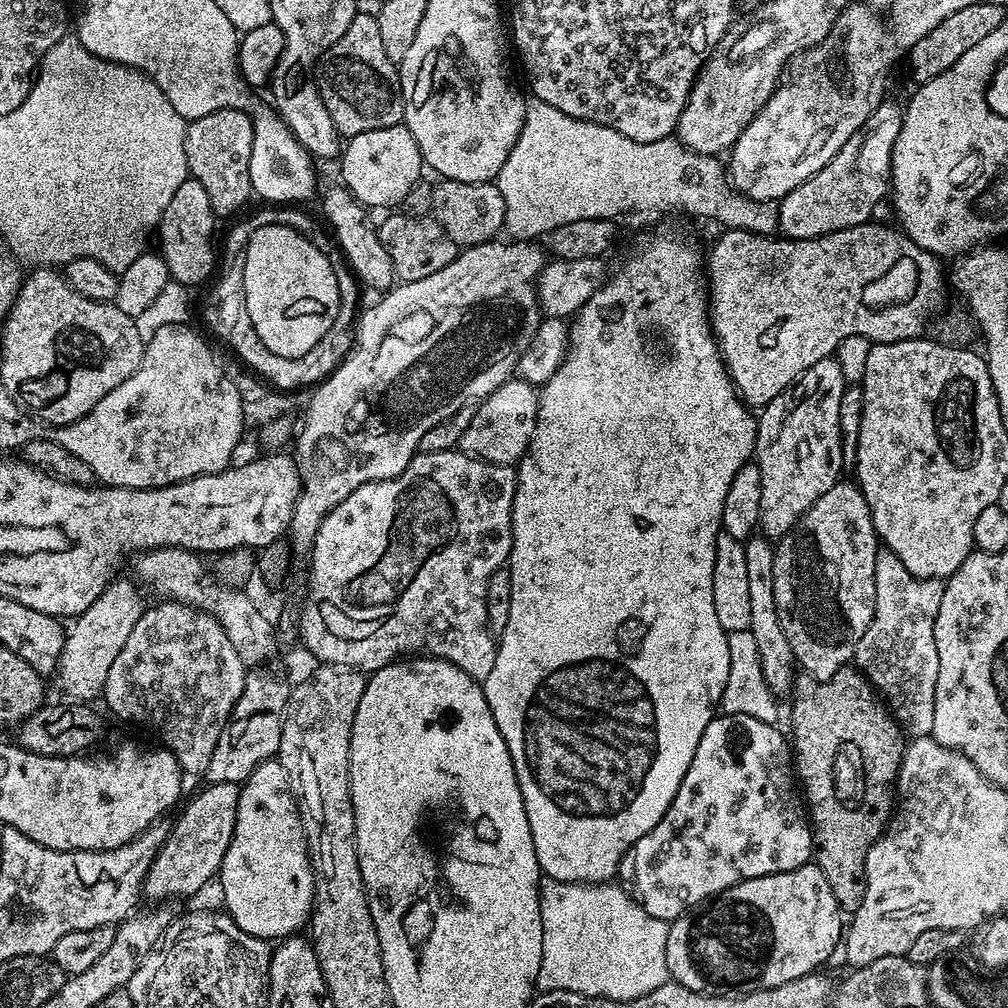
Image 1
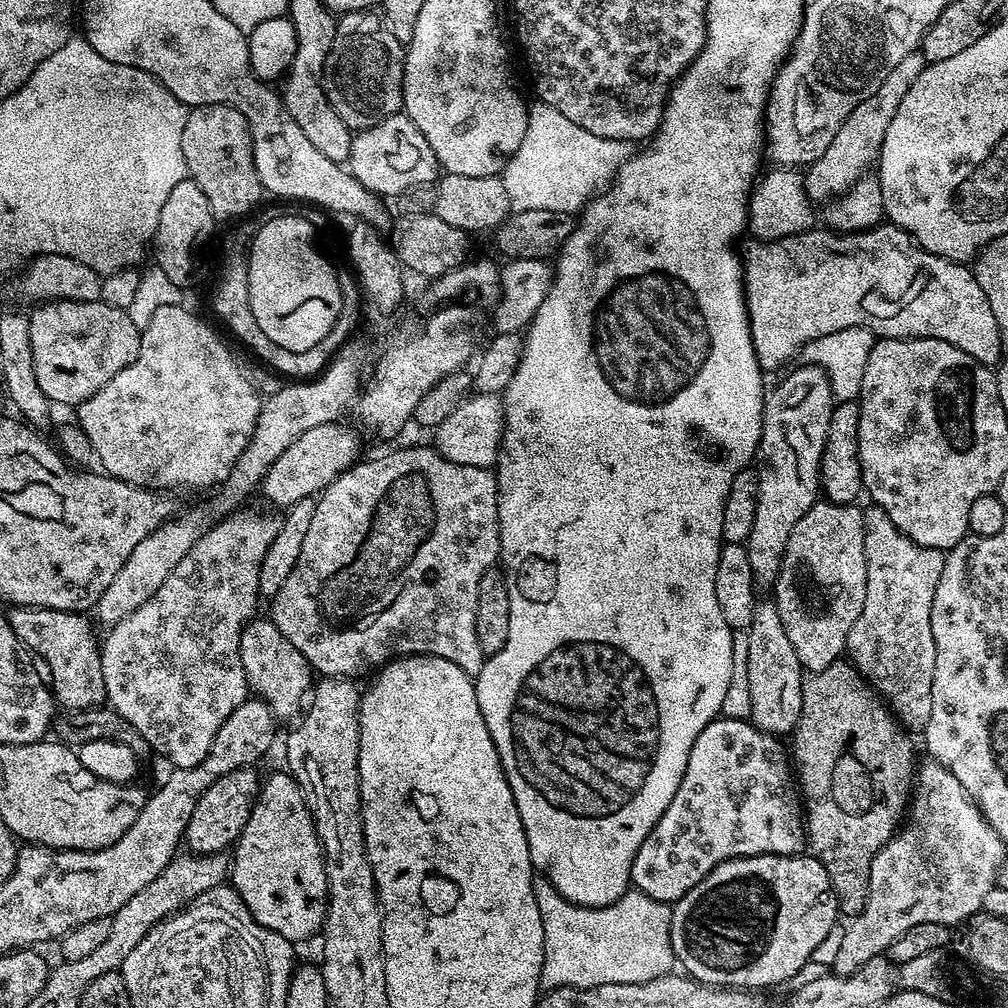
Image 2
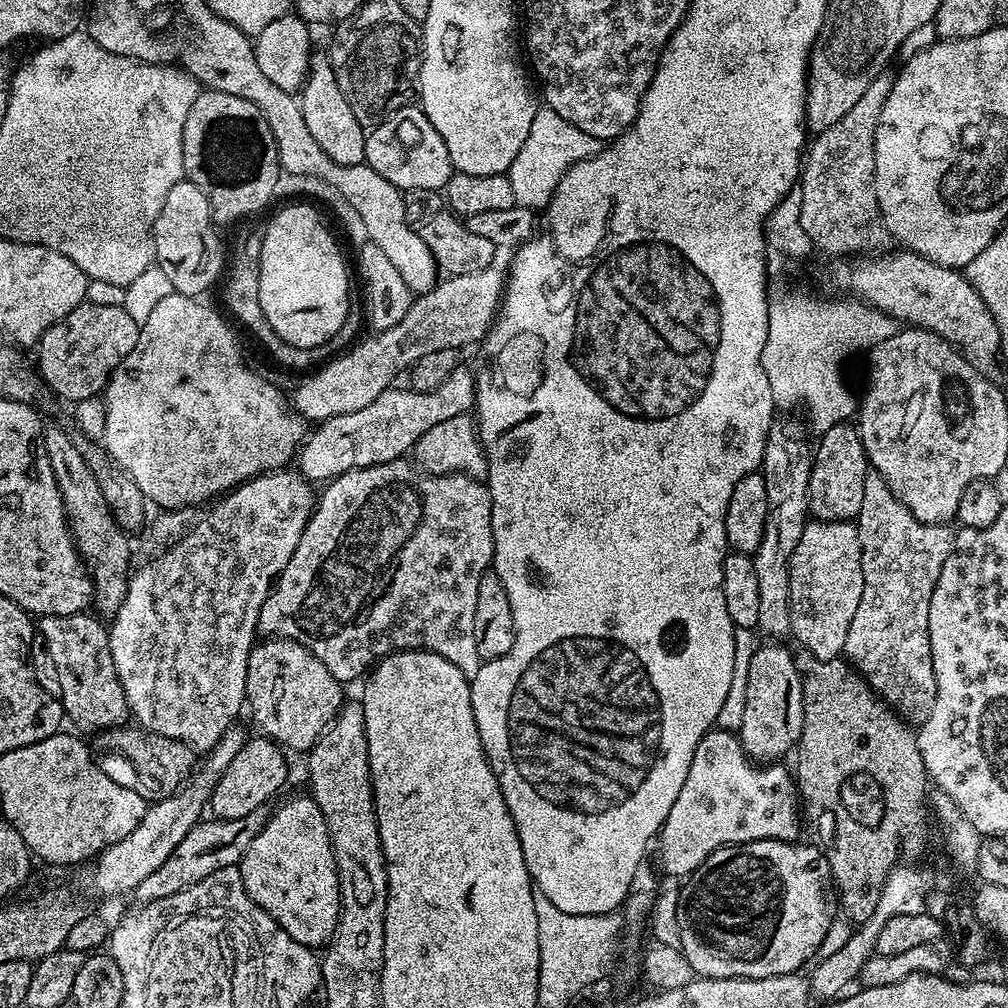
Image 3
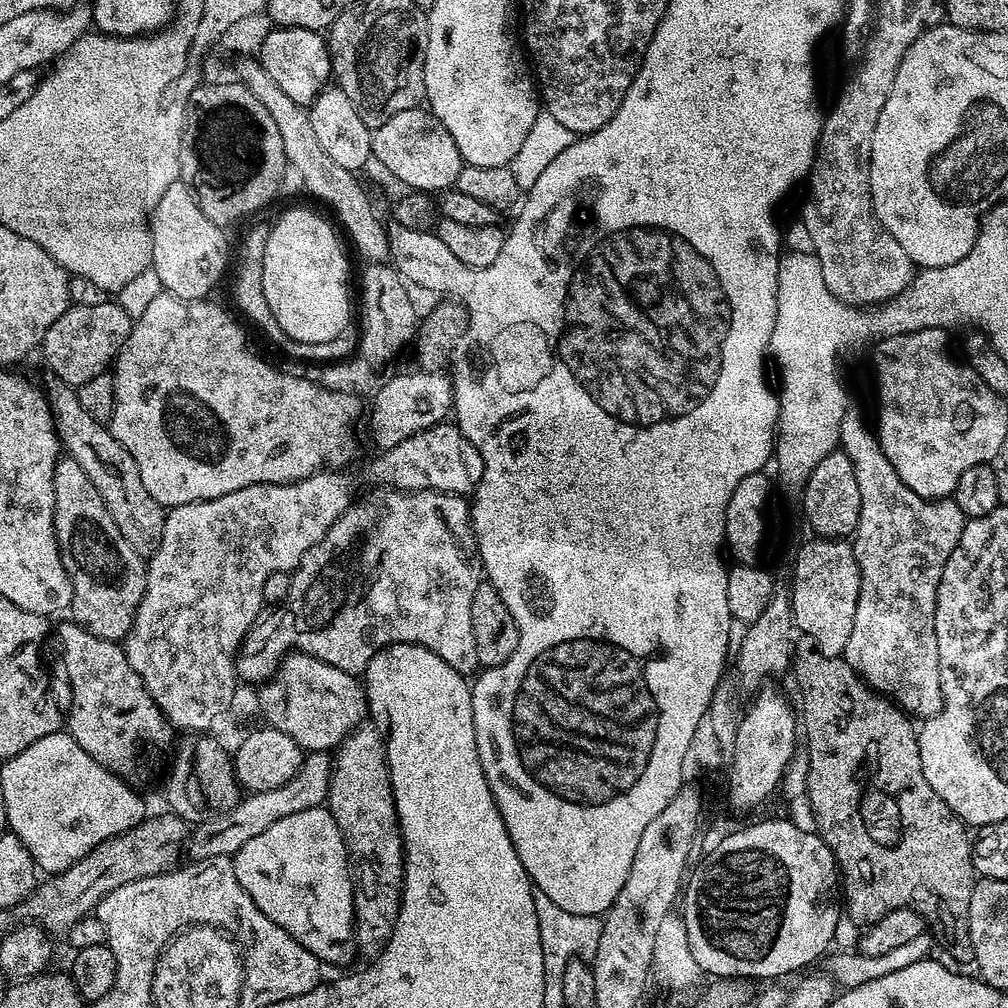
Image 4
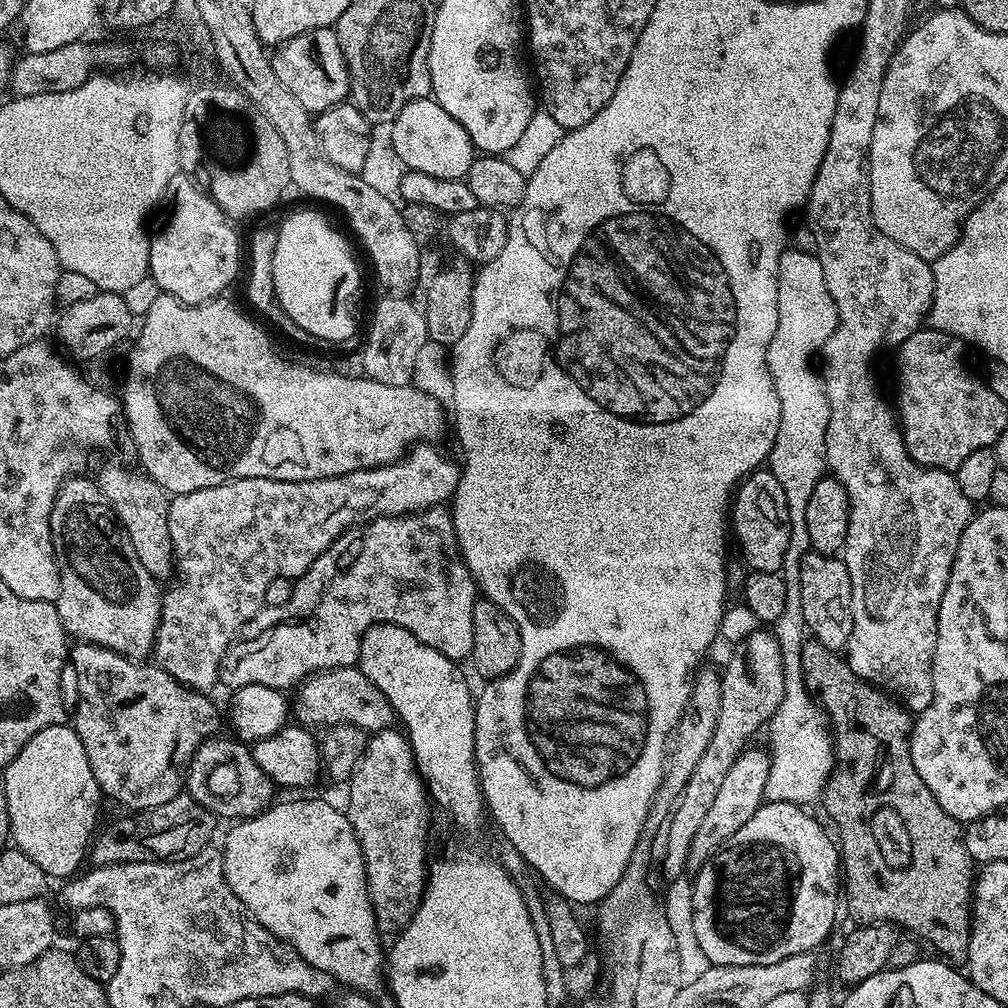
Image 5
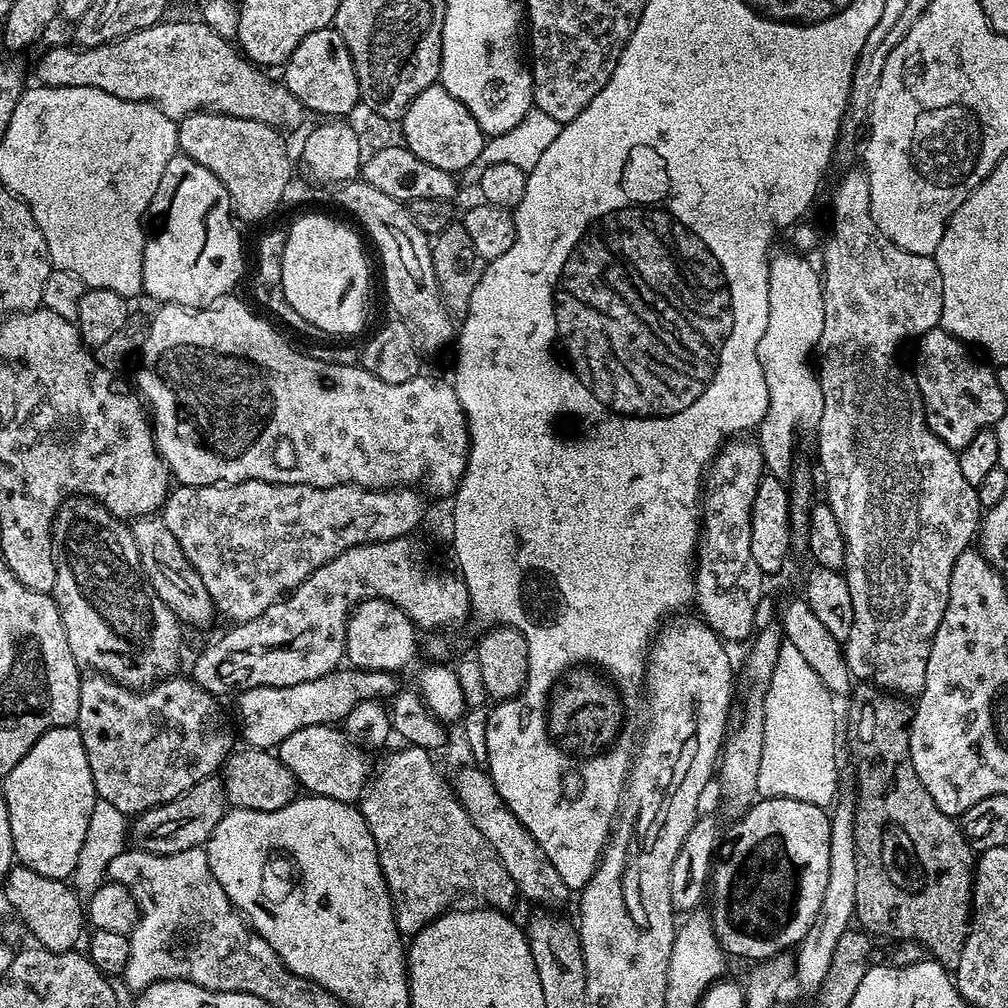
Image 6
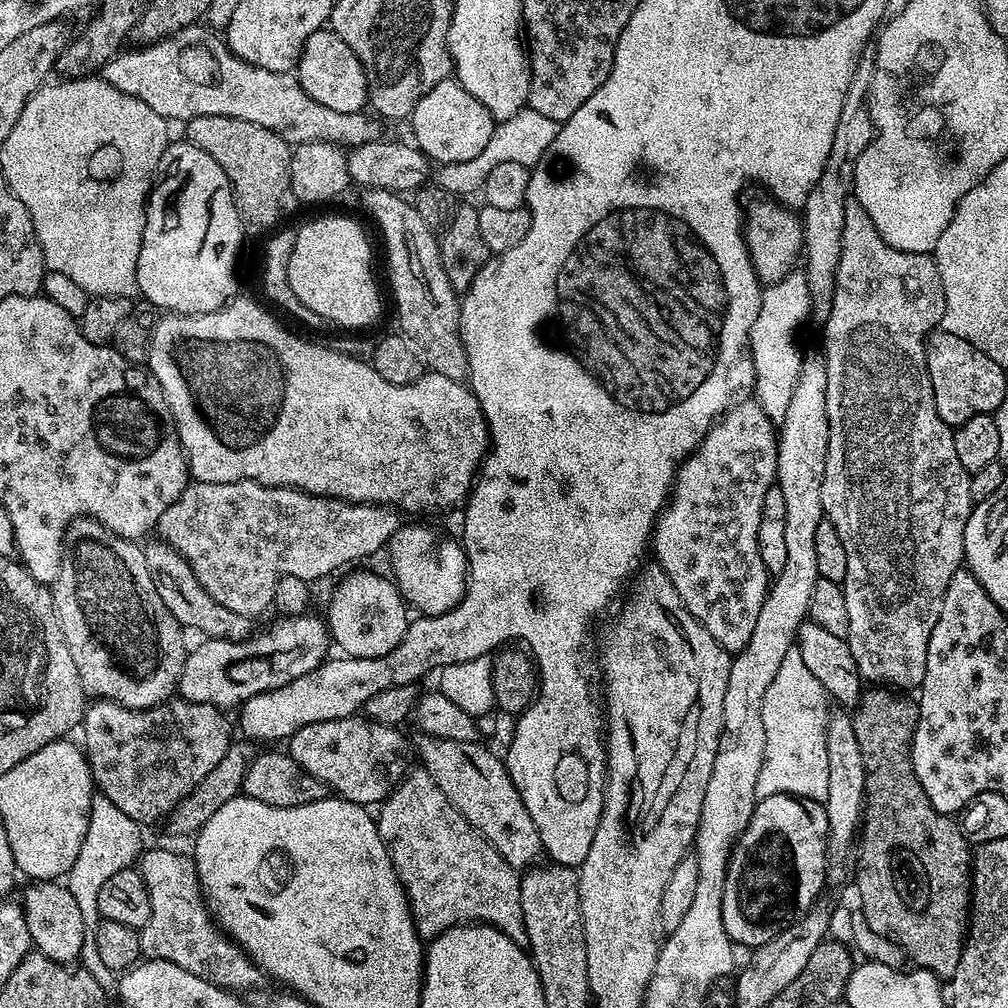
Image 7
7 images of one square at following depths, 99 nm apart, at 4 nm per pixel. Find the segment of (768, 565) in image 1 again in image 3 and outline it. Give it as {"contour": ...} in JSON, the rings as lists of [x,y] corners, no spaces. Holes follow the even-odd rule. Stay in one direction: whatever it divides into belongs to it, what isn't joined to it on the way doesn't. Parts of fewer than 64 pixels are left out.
{"contour":[[[784,642],[764,643],[768,644],[762,645],[761,643],[759,647],[755,649],[753,656],[750,658],[749,677],[746,678],[746,710],[742,710],[742,722],[740,723],[740,727],[738,729],[738,735],[740,737],[740,741],[744,743],[744,747],[748,749],[749,753],[751,753],[757,761],[780,762],[785,759],[783,756],[786,755],[791,748],[793,751],[793,749],[797,747],[800,735],[802,734],[802,726],[804,725],[804,683],[800,677],[800,670],[796,665],[796,658],[793,649],[788,649],[787,646],[784,645]]]}

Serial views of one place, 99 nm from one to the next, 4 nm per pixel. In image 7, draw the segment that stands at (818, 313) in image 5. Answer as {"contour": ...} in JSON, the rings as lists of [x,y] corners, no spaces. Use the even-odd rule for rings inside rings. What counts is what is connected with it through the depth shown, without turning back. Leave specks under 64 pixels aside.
{"contour":[[[803,271],[788,272],[781,280],[767,285],[760,293],[758,318],[754,318],[750,337],[750,355],[756,371],[754,400],[773,422],[783,420],[786,406],[790,406],[790,394],[794,394],[794,382],[798,382],[802,359],[802,351],[796,345],[796,335],[804,323],[809,323],[811,315],[810,286]],[[790,654],[782,658],[782,666],[778,666],[778,674],[774,674],[774,682],[770,682],[770,690],[766,690],[766,698],[762,698],[762,726],[766,726],[766,750],[762,770],[758,770],[756,783],[757,797],[776,796],[784,792],[787,796],[799,796],[823,800],[828,797],[826,790],[830,779],[830,761],[826,758],[826,730],[830,715],[830,697],[824,687],[810,674],[806,662],[799,654]]]}

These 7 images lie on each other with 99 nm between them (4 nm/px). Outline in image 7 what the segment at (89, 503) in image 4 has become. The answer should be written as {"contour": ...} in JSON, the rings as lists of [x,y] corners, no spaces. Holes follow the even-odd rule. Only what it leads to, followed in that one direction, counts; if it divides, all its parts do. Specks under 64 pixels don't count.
{"contour":[[[81,516],[79,520],[72,520],[68,529],[64,531],[60,573],[56,583],[51,585],[51,589],[52,601],[56,607],[56,617],[60,623],[62,634],[66,638],[66,646],[70,646],[70,658],[74,658],[74,666],[78,666],[78,678],[82,678],[82,686],[89,697],[96,700],[112,700],[115,704],[121,704],[127,708],[153,708],[156,704],[165,703],[177,691],[180,675],[184,669],[186,655],[184,636],[186,636],[186,632],[185,629],[180,627],[180,623],[176,621],[174,614],[170,614],[170,610],[166,610],[162,598],[158,598],[158,590],[154,590],[154,578],[150,578],[150,570],[146,570],[144,549],[139,543],[114,534],[88,516]]]}

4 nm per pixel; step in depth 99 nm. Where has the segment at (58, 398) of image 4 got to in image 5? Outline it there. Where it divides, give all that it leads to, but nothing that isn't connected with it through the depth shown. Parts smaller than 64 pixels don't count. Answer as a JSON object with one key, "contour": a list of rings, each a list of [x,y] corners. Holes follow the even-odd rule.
{"contour":[[[104,464],[94,473],[94,479],[106,502],[116,514],[116,522],[130,538],[138,562],[157,582],[164,582],[168,575],[173,575],[176,555],[170,542],[170,518],[168,517],[169,493],[159,488],[147,474],[141,471],[127,472],[120,464]]]}

